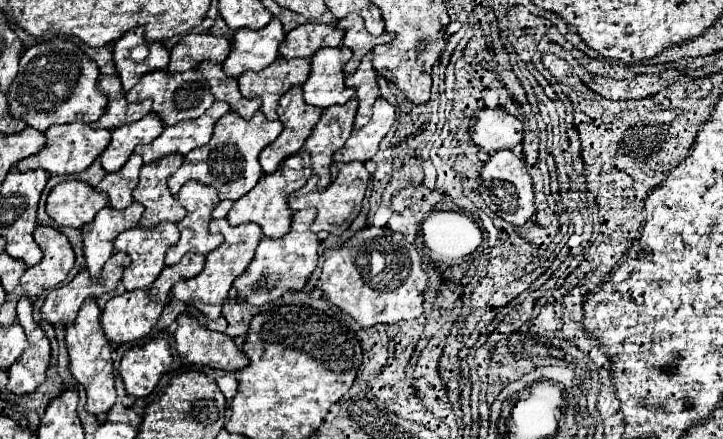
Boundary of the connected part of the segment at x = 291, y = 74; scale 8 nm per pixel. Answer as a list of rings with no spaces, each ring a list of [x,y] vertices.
[[[277,59],[261,71],[243,73],[237,83],[239,91],[247,99],[261,99],[263,115],[273,121],[277,119],[279,97],[295,85],[303,85],[309,75],[309,59]]]

